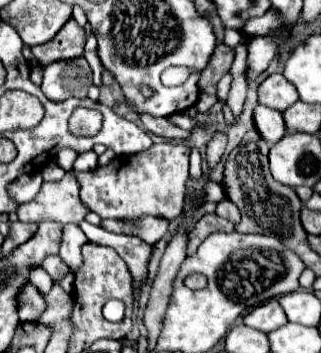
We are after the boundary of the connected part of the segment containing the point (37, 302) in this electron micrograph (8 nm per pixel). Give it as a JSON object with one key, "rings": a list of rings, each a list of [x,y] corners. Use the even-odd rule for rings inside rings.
{"rings":[[[28,283],[28,289],[24,289],[24,297],[20,297],[20,319],[38,321],[38,317],[44,309],[46,309],[44,297]]]}

